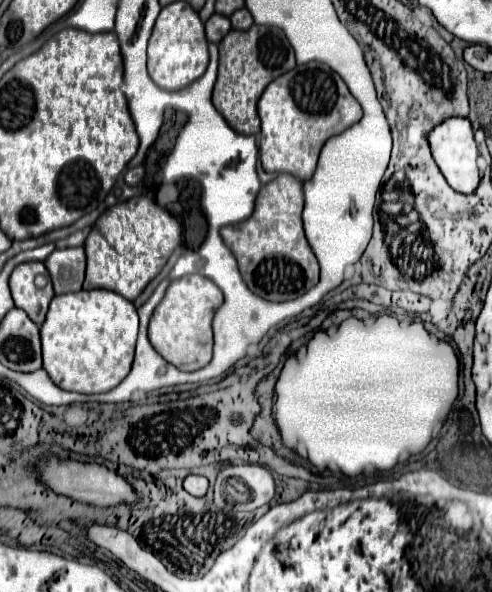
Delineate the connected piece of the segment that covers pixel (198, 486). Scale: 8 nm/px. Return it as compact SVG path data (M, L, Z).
M190 474L184 478L184 490L192 496L204 496L206 490L208 490L208 480L204 476L196 476L196 474Z

